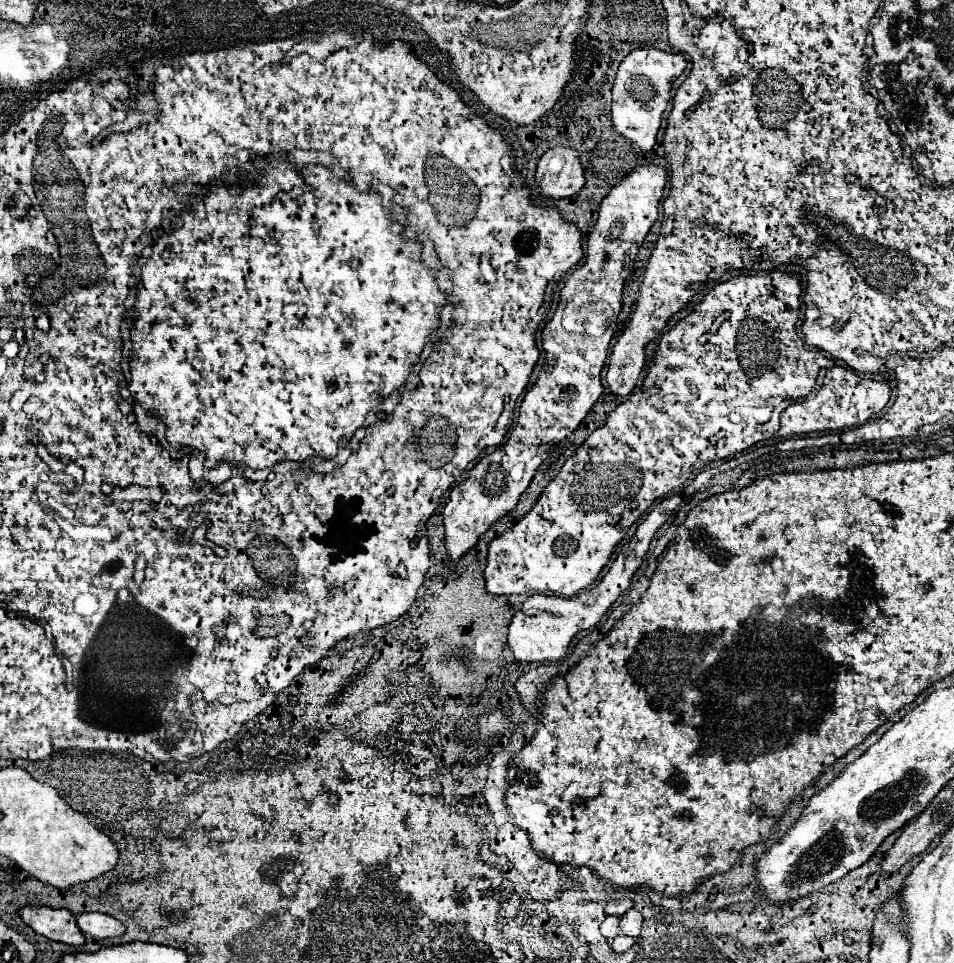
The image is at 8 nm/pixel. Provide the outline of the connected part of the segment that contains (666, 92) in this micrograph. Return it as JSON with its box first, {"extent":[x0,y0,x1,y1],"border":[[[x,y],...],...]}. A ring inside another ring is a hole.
{"extent":[611,48,687,152],"border":[[[637,48],[623,58],[613,84],[611,126],[619,136],[637,144],[641,152],[649,152],[653,148],[663,110],[671,98],[671,82],[685,70],[685,66],[687,60],[679,52],[663,52],[657,48]]]}

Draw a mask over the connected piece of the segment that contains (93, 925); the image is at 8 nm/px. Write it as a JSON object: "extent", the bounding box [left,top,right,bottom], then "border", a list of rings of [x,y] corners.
{"extent":[77,912,125,940],"border":[[[101,912],[77,914],[77,924],[85,936],[91,936],[97,940],[121,936],[125,932],[125,926],[117,918],[113,918],[109,914],[101,914]]]}

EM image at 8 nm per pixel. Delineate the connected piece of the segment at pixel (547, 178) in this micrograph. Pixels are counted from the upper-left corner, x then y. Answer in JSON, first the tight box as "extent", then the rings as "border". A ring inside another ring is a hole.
{"extent":[535,146,585,200],"border":[[[563,146],[547,150],[537,164],[535,182],[545,200],[567,200],[575,196],[585,184],[579,154]]]}

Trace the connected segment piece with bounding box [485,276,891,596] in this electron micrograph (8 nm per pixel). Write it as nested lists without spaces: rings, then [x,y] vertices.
[[[735,276],[727,282],[717,284],[711,292],[707,292],[693,312],[689,312],[667,334],[663,334],[657,348],[655,348],[655,356],[653,356],[651,366],[645,374],[641,390],[633,392],[625,402],[621,402],[607,416],[605,424],[601,428],[597,428],[579,446],[579,450],[575,450],[575,454],[571,458],[567,458],[567,462],[563,464],[563,468],[559,470],[555,480],[549,482],[549,486],[541,492],[535,506],[519,522],[515,522],[511,532],[503,532],[501,536],[497,536],[495,540],[489,542],[489,554],[487,554],[487,566],[485,566],[487,592],[505,596],[505,594],[525,594],[525,592],[535,590],[535,592],[555,592],[559,596],[573,596],[573,594],[577,594],[579,590],[585,590],[587,586],[591,586],[597,580],[599,572],[609,562],[615,546],[627,536],[629,528],[643,514],[647,514],[647,510],[653,506],[653,502],[663,498],[663,494],[669,494],[669,492],[681,488],[691,478],[691,474],[695,470],[703,470],[711,464],[733,458],[735,454],[749,450],[753,444],[769,440],[769,438],[785,438],[785,436],[807,434],[807,432],[817,432],[817,430],[853,428],[853,426],[865,424],[871,416],[879,414],[887,406],[889,396],[891,396],[889,386],[887,386],[885,380],[867,378],[867,376],[857,374],[857,372],[853,372],[845,366],[839,366],[839,364],[831,364],[831,372],[825,374],[825,380],[817,380],[819,370],[827,366],[827,358],[817,348],[807,346],[795,330],[795,322],[799,318],[799,292],[801,292],[799,284],[797,286],[783,286],[783,284],[771,286],[771,282],[761,282],[759,276]]]

